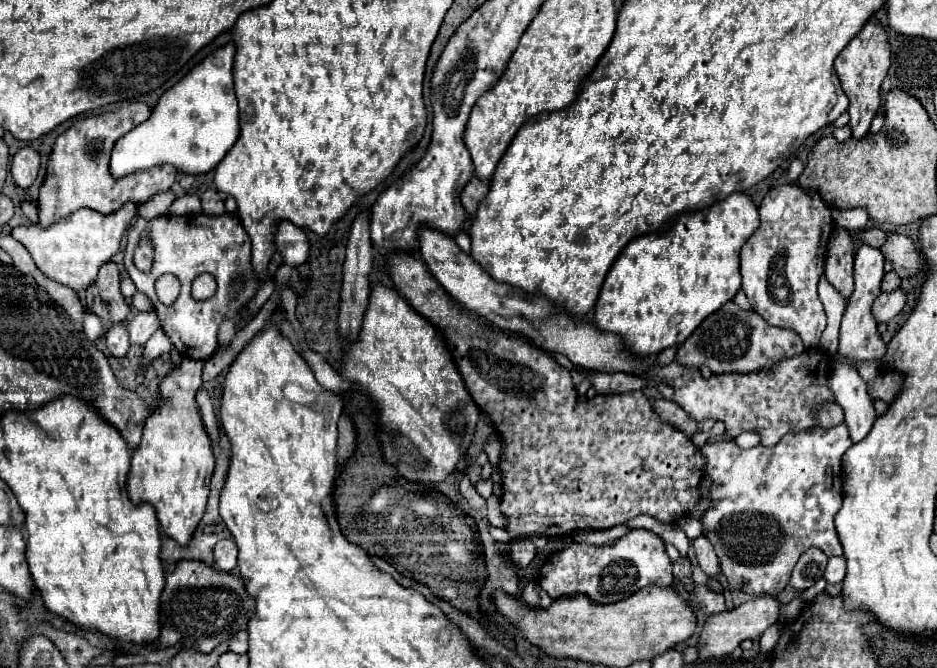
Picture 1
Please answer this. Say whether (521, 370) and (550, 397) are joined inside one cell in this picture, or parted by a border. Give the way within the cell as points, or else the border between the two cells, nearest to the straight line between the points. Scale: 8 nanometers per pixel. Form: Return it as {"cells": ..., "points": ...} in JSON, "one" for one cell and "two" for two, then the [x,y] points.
{"cells":"one","points":[[550,394]]}

